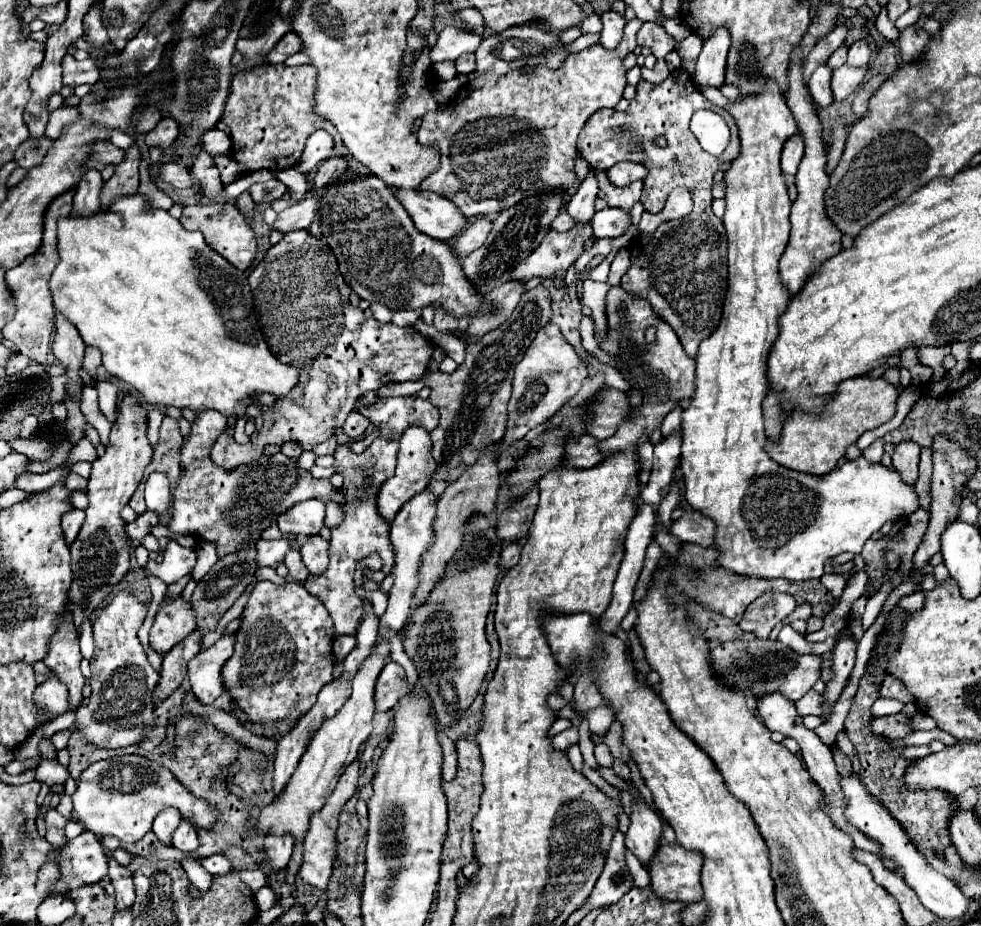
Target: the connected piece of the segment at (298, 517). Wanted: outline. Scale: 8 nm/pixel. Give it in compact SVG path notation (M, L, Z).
M309 499L303 503L295 503L295 507L289 507L283 515L279 515L277 525L283 535L297 535L297 537L309 537L317 535L323 527L325 519L325 503L319 499Z

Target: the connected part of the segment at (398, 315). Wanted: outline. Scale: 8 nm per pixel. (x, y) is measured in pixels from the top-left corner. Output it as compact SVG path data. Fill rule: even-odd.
M415 309L415 311L393 311L391 323L399 325L399 327L407 327L407 325L413 325L417 317L419 317L419 309Z

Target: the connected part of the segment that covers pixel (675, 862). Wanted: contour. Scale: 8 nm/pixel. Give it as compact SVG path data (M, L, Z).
M663 821L663 833L659 839L659 847L655 851L655 857L647 865L647 873L651 877L651 889L667 901L681 901L681 903L693 903L701 899L701 883L699 883L699 873L701 873L703 857L697 851L685 851L677 839L673 829Z

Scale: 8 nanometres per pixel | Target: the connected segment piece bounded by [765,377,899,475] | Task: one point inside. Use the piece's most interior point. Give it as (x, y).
(812, 443)

